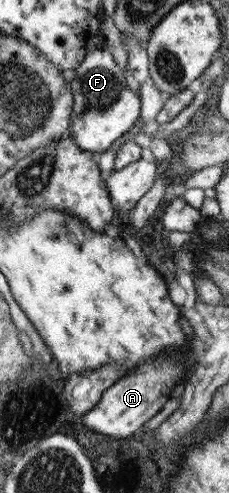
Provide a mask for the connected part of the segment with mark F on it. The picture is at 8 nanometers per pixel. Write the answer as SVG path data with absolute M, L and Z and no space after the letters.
M103 44L98 49L89 50L87 58L83 58L81 66L75 70L75 76L69 82L72 94L69 131L81 150L101 153L136 124L140 99L125 82L124 74Z

